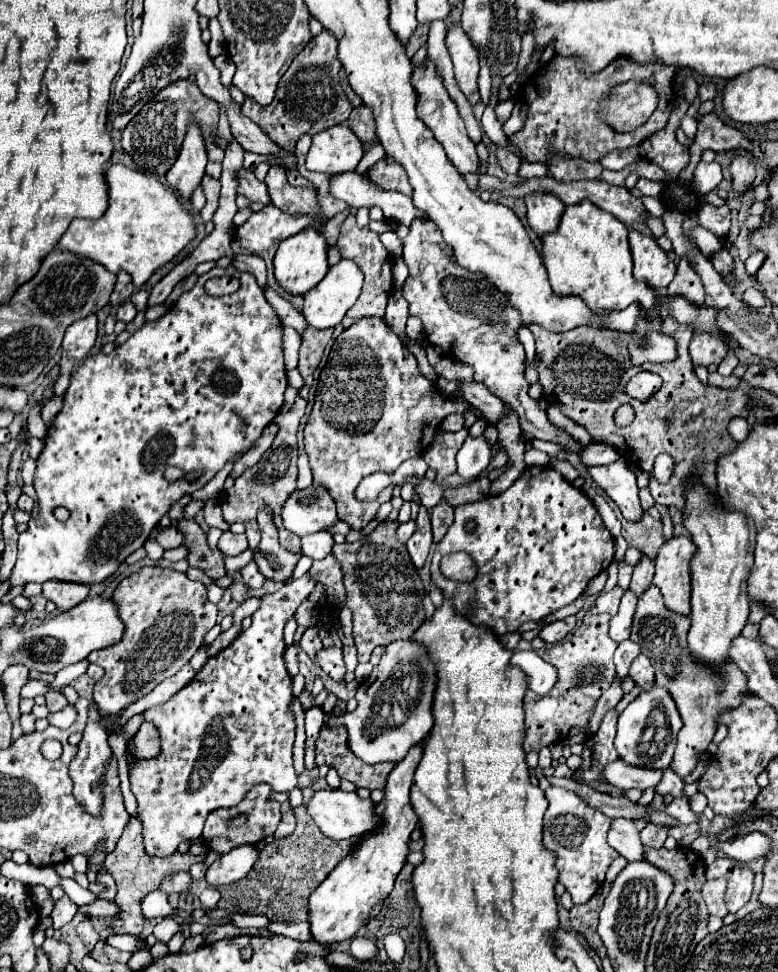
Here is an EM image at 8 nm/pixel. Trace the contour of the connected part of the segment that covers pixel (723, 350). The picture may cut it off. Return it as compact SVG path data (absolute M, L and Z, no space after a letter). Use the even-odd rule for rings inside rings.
M693 333L691 345L689 345L689 355L693 359L693 365L699 367L707 367L711 363L719 365L725 355L727 355L727 343L725 341L717 341L717 337L709 335L709 333Z

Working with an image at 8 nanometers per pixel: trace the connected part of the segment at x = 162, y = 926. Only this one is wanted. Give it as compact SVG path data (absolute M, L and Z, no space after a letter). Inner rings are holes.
M166 917L154 927L153 935L158 941L167 944L177 931L179 931L178 923L173 918Z

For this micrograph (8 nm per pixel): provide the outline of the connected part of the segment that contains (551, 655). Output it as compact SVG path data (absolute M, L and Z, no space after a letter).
M613 587L609 593L599 595L595 599L595 603L591 605L591 609L585 613L583 623L579 625L579 629L569 637L569 641L561 641L561 643L555 643L549 649L545 649L543 659L557 667L559 677L557 677L555 687L547 695L537 695L533 691L525 693L525 701L523 701L525 703L525 743L523 743L523 747L525 747L527 753L529 751L539 751L541 747L547 747L551 743L557 743L557 741L565 739L571 727L587 725L587 719L589 719L589 713L591 713L595 701L611 685L611 681L615 677L613 653L617 649L617 643L609 637L609 621L617 615L621 597L623 597L623 589L621 587Z

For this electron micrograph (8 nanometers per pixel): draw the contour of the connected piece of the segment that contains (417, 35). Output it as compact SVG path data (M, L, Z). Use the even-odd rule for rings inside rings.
M423 23L423 25L417 27L417 31L415 31L415 33L411 35L411 39L409 39L409 45L405 47L405 49L407 49L407 55L415 55L417 49L421 49L421 47L425 45L425 41L427 41L427 31L429 31L429 23Z

